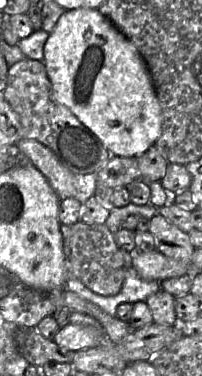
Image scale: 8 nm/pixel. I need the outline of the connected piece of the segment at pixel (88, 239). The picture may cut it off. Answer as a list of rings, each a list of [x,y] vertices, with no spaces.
[[[79,220],[71,225],[68,270],[87,288],[103,296],[118,294],[125,280],[127,266],[121,249],[105,224],[88,224]]]

